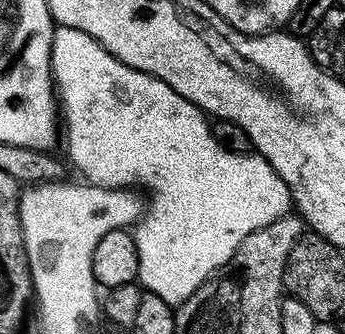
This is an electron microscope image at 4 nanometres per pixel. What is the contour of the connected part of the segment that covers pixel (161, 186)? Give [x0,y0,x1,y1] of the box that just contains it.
[52,26,292,306]

